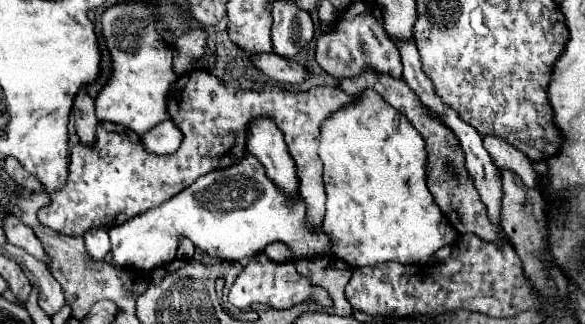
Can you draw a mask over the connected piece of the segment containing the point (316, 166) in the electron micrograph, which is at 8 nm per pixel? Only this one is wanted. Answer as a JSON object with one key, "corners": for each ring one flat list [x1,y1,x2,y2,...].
{"corners":[[204,70,186,72,172,84,168,96,168,114,184,134,178,152,172,152,172,156,154,156,146,152,140,136,132,130,114,122,100,122,94,144,76,144,70,150,68,180,58,192,48,192,52,202,40,210,40,222,46,222,46,226,68,236,82,236,94,226,112,228,124,224,132,216,176,196,202,174,236,164,246,152,248,122,256,116,272,116,284,132,284,140,294,158,300,196,310,210,308,222,318,226,322,224,326,210,322,160,318,156,318,126,324,116,348,102,352,102,352,98,340,88,314,86,306,92,294,92,272,82,246,78,218,80]]}

